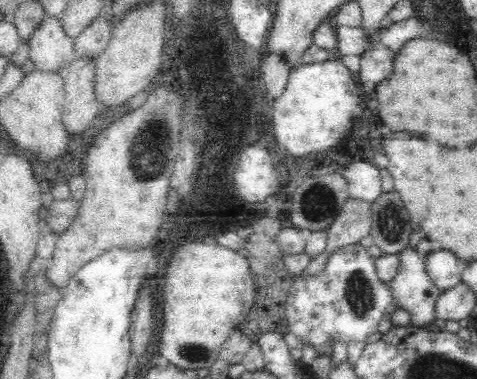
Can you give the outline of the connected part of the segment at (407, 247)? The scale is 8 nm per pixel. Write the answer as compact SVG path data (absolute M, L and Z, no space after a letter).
M410 241L406 242L402 249L395 254L399 261L399 268L397 277L388 286L391 295L390 308L391 310L402 309L402 311L406 311L410 317L410 327L430 331L430 327L438 319L436 303L438 303L438 297L442 295L442 291L432 284L425 270L424 256L410 244Z

